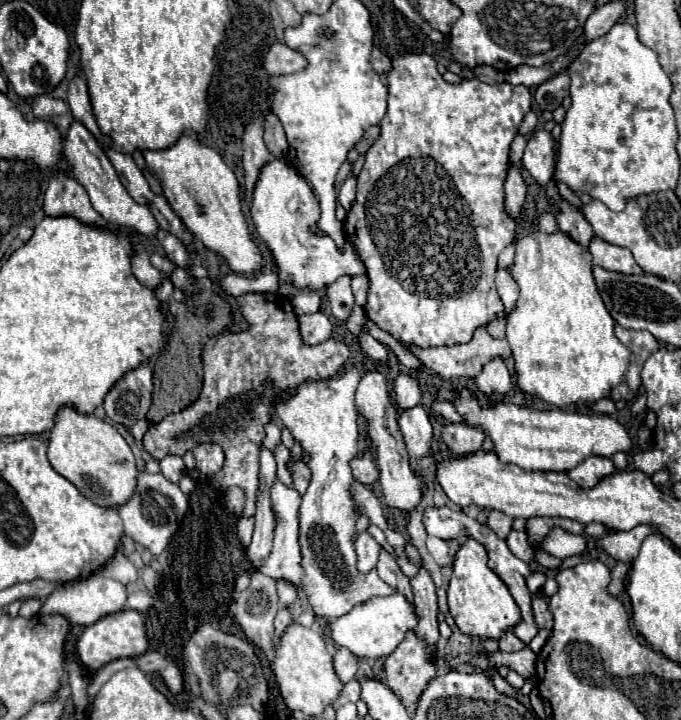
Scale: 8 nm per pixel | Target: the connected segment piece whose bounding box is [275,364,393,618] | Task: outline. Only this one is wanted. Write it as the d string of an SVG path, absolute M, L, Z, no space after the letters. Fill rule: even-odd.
M351 364L341 376L311 380L297 388L293 398L277 400L275 412L291 430L293 438L309 456L311 484L299 506L299 546L303 556L301 592L315 616L337 618L371 596L389 596L393 590L375 570L363 574L355 568L357 506L351 492L355 482L351 460L359 456L359 428L355 410L355 390L361 380L359 364Z

